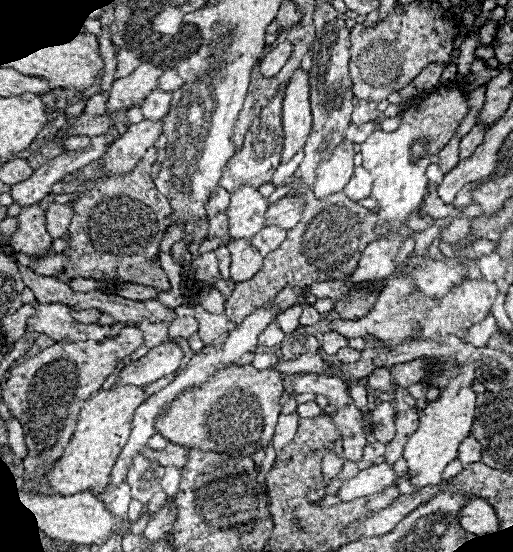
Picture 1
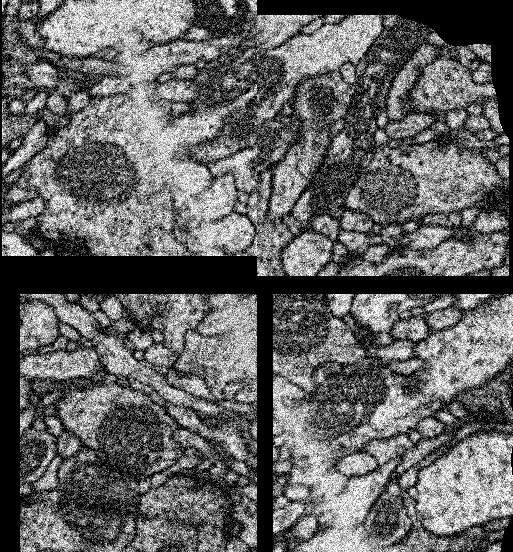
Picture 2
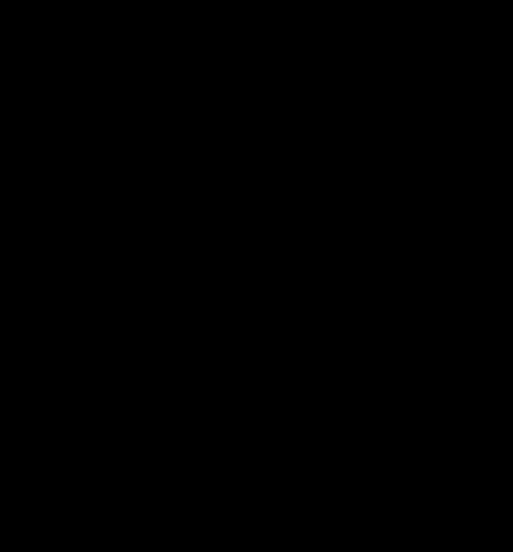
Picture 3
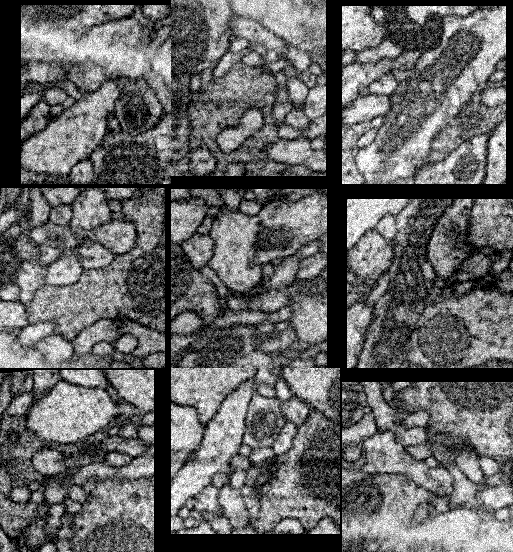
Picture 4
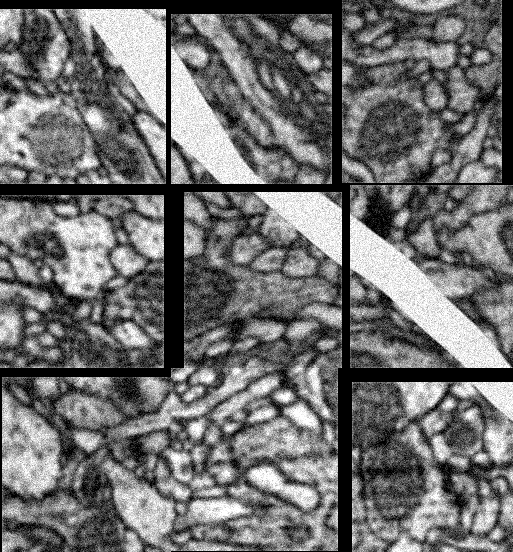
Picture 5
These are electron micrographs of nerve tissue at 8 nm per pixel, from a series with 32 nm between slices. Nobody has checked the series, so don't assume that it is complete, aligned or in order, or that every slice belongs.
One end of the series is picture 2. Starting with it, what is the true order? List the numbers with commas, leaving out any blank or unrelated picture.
2, 4, 5, 1

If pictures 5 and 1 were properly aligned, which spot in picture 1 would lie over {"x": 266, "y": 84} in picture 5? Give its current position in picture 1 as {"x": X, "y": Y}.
{"x": 212, "y": 109}

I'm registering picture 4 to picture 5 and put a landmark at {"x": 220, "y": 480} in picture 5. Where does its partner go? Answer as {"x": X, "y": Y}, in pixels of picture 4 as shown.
{"x": 281, "y": 121}

